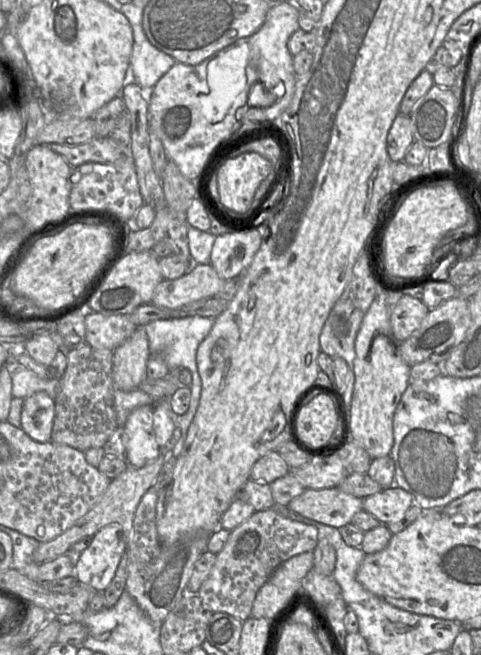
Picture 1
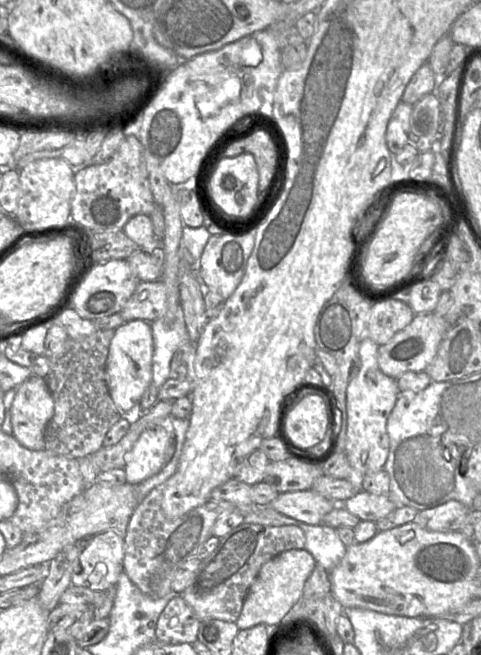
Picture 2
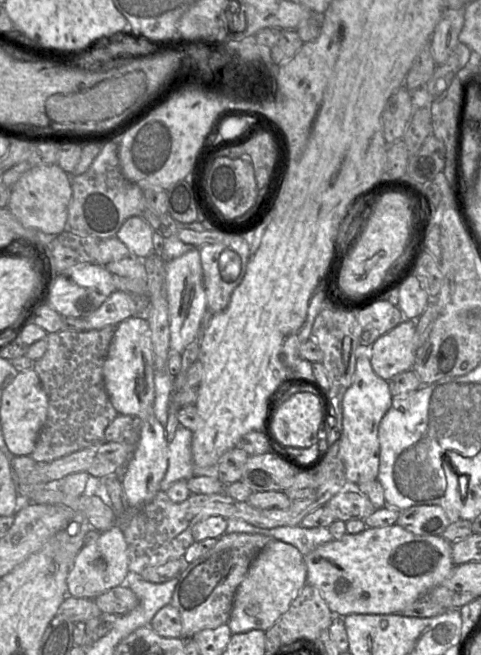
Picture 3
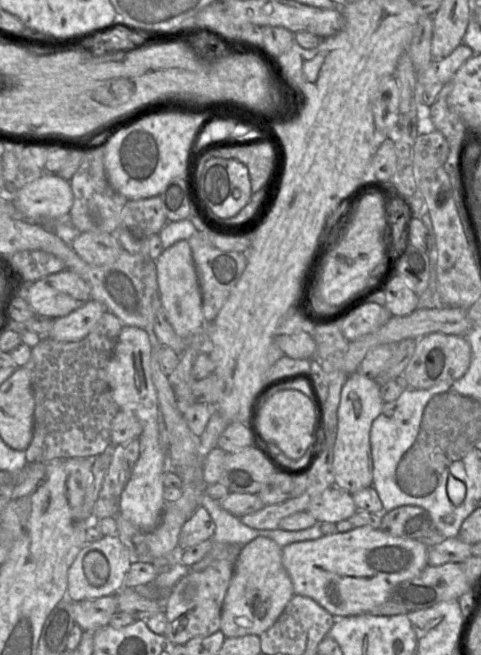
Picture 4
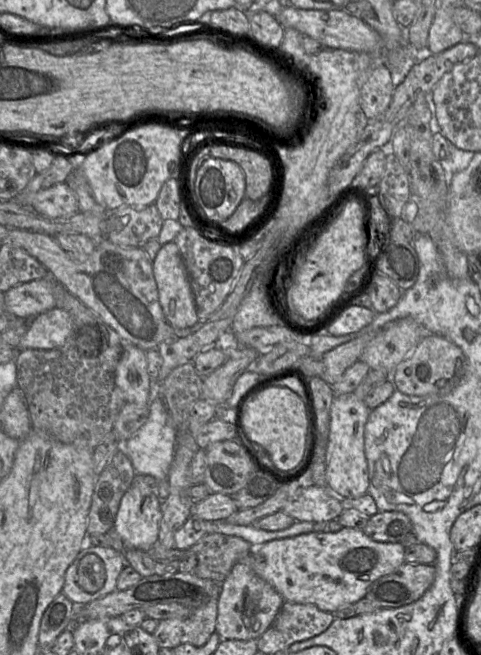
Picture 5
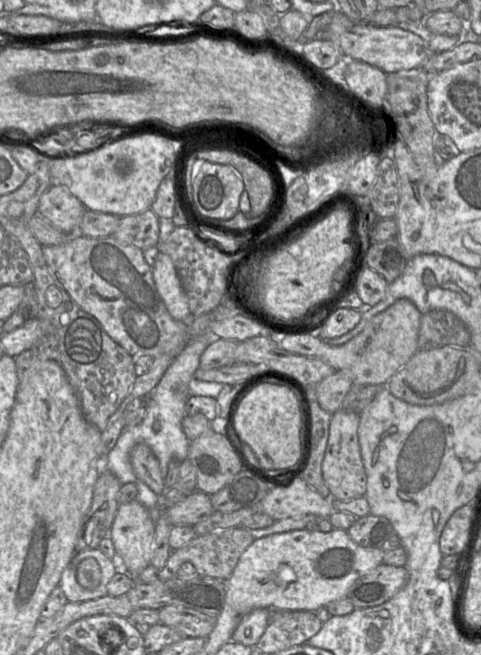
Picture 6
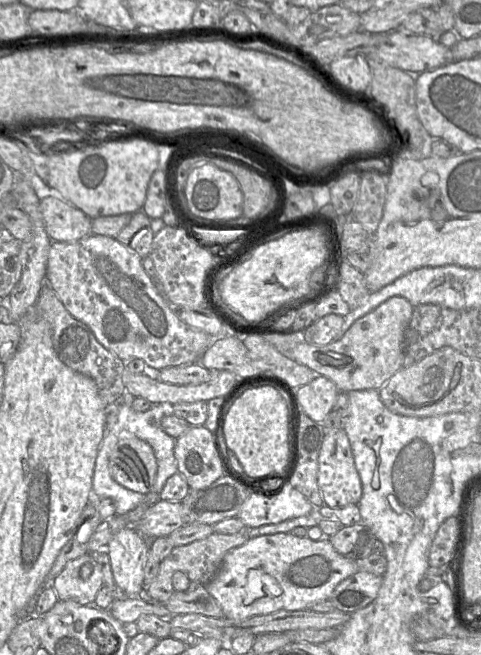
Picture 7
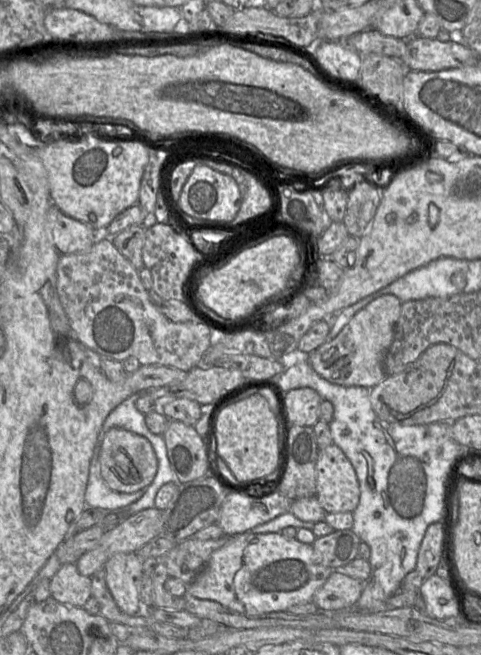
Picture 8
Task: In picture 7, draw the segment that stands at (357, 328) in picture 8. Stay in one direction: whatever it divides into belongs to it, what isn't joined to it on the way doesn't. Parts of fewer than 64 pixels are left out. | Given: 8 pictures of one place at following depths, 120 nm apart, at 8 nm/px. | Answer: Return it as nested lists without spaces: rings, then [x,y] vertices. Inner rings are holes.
[[[393,296],[357,319],[339,340],[323,346],[302,341],[291,352],[281,353],[329,378],[339,392],[379,390],[403,367],[406,328],[412,313],[413,306],[407,299]]]

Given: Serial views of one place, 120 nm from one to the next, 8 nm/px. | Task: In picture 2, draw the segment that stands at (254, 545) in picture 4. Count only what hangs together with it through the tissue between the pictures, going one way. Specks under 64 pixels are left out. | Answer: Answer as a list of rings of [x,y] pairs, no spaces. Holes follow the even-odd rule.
[[[305,549],[287,550],[266,562],[245,598],[241,614],[236,621],[239,630],[258,624],[274,626],[282,622],[285,615],[302,597],[304,585],[315,567],[314,557]]]

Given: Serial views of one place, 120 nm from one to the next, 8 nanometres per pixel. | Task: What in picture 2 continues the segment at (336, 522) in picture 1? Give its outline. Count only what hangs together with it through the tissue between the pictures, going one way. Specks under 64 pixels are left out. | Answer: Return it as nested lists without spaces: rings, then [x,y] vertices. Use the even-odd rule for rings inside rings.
[[[313,490],[295,491],[279,493],[278,497],[270,503],[270,506],[277,512],[290,518],[299,520],[306,524],[320,525],[326,514],[333,510],[336,505],[343,503],[335,503],[325,497],[317,494]]]

